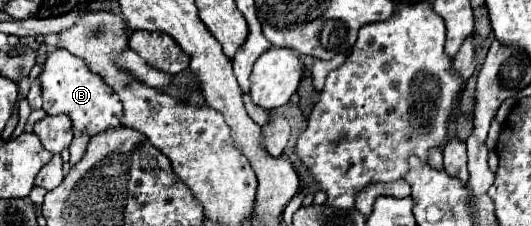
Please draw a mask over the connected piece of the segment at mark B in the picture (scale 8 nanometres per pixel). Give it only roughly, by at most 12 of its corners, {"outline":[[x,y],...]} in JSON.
{"outline":[[68,50],[42,68],[48,114],[74,136],[122,126],[122,102]]}

